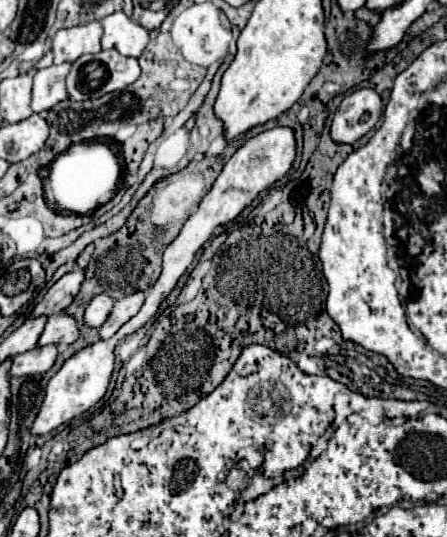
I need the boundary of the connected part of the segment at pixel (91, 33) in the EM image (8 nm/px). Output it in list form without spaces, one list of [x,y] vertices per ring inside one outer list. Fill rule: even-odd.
[[[92,21],[86,25],[76,25],[70,29],[60,29],[54,35],[54,63],[64,63],[64,61],[76,61],[84,53],[98,53],[100,51],[100,37],[102,37],[102,27],[100,21]]]

